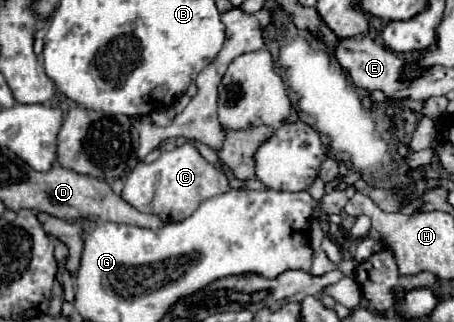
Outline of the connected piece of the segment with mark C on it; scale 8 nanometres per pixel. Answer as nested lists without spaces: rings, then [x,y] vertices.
[[[184,144],[172,152],[162,152],[152,164],[138,164],[126,178],[122,200],[134,206],[138,212],[160,216],[164,222],[180,222],[188,218],[200,206],[200,202],[228,190],[228,178],[208,164],[194,146]]]

